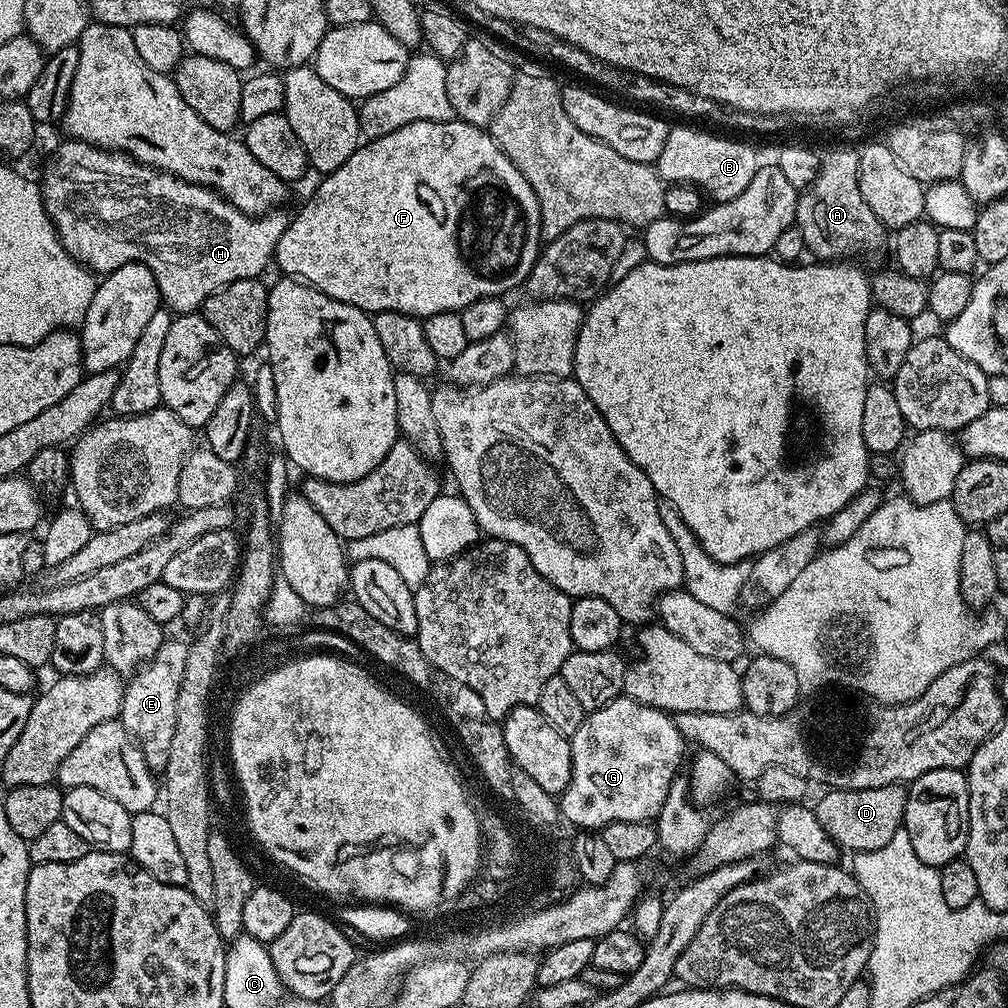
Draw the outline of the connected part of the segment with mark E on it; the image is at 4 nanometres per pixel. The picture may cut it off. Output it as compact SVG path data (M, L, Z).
M169 639L160 647L155 660L139 669L127 681L124 689L124 702L120 707L118 719L124 725L124 729L136 739L136 743L144 751L146 762L154 770L163 770L168 765L170 744L174 742L176 733L176 711L188 651L187 643Z

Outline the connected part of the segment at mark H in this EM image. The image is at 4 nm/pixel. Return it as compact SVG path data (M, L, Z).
M71 138L65 139L65 144L56 152L56 157L48 164L48 169L44 172L42 179L42 191L44 194L44 205L48 211L48 217L52 220L52 225L56 227L56 233L60 236L62 246L69 252L79 264L85 268L91 268L93 273L107 274L118 270L118 266L126 266L130 262L138 262L145 266L154 274L158 282L161 301L173 313L176 314L196 314L203 309L206 298L214 294L218 289L225 288L228 284L233 284L239 280L254 280L261 275L267 264L273 263L276 247L282 238L282 234L288 228L289 217L283 216L283 211L277 210L269 212L266 216L251 217L245 212L240 212L233 204L229 204L222 196L216 195L210 188L203 188L197 184L191 184L181 180L178 176L172 176L169 172L159 172L147 164L139 164L130 156L125 156L122 152L107 152L105 148L96 148L93 144L84 144L80 140Z

